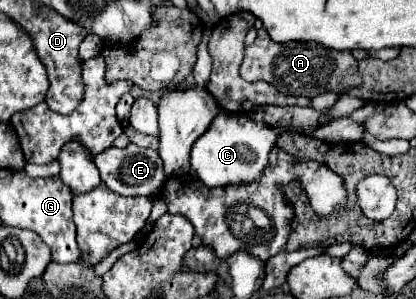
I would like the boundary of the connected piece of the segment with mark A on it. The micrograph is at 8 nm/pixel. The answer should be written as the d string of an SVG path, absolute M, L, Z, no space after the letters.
M258 30L258 38L254 44L246 46L244 62L240 66L240 76L244 80L266 80L270 84L288 84L288 92L296 96L316 96L326 90L336 90L344 94L346 86L358 84L358 62L350 50L332 50L318 42L274 42L268 32Z

